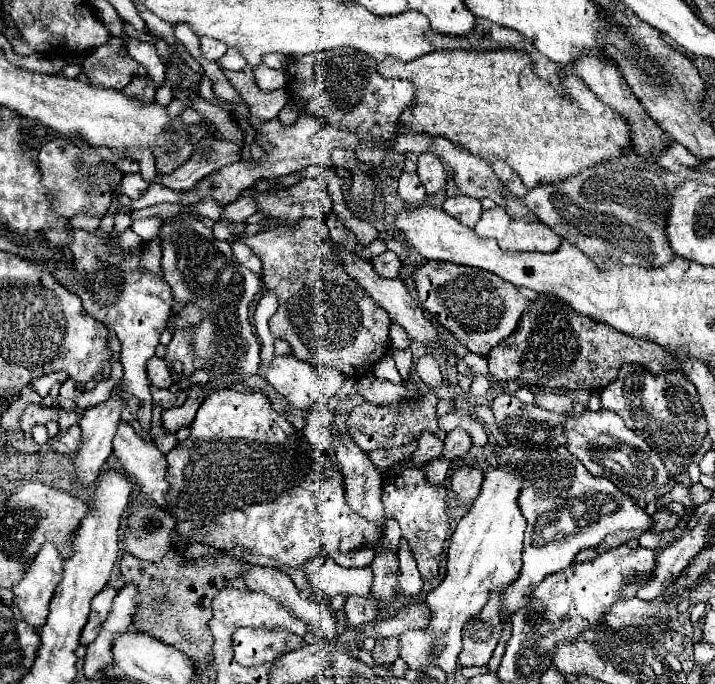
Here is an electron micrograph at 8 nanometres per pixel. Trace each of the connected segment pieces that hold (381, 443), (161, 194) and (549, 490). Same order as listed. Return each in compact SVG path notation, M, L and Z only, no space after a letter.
M427 392L421 400L403 400L399 404L389 404L389 406L375 406L371 402L363 402L353 408L353 412L347 418L347 432L349 436L361 446L361 450L369 452L375 448L395 448L403 446L411 440L421 438L423 432L439 432L439 422L437 422L437 394Z
M151 184L143 198L131 202L131 210L145 208L145 206L153 206L153 204L161 204L161 202L177 202L179 204L183 193L184 190L169 190L169 188L159 186L159 184Z
M543 448L533 456L533 478L523 482L519 506L527 518L523 568L519 578L503 592L499 612L517 612L529 602L533 588L547 574L567 568L585 548L595 548L615 530L649 530L651 516L625 496L611 480L593 476L585 468L565 468L565 458L549 458L557 448Z

